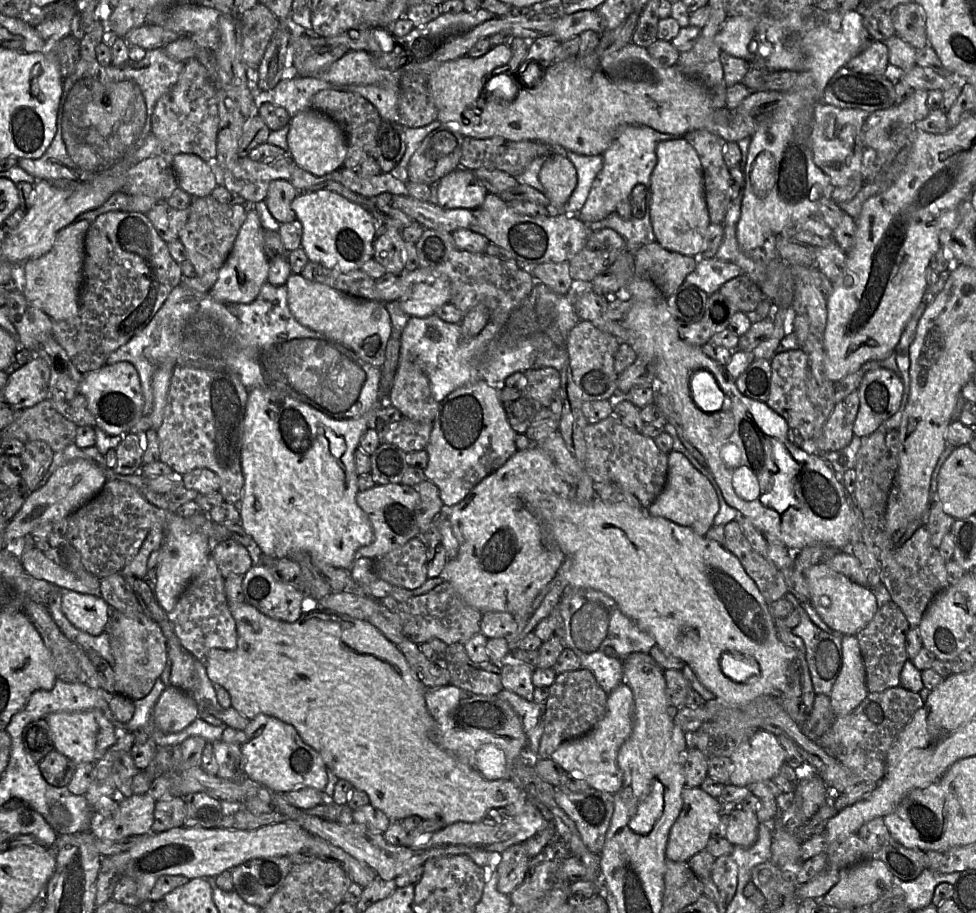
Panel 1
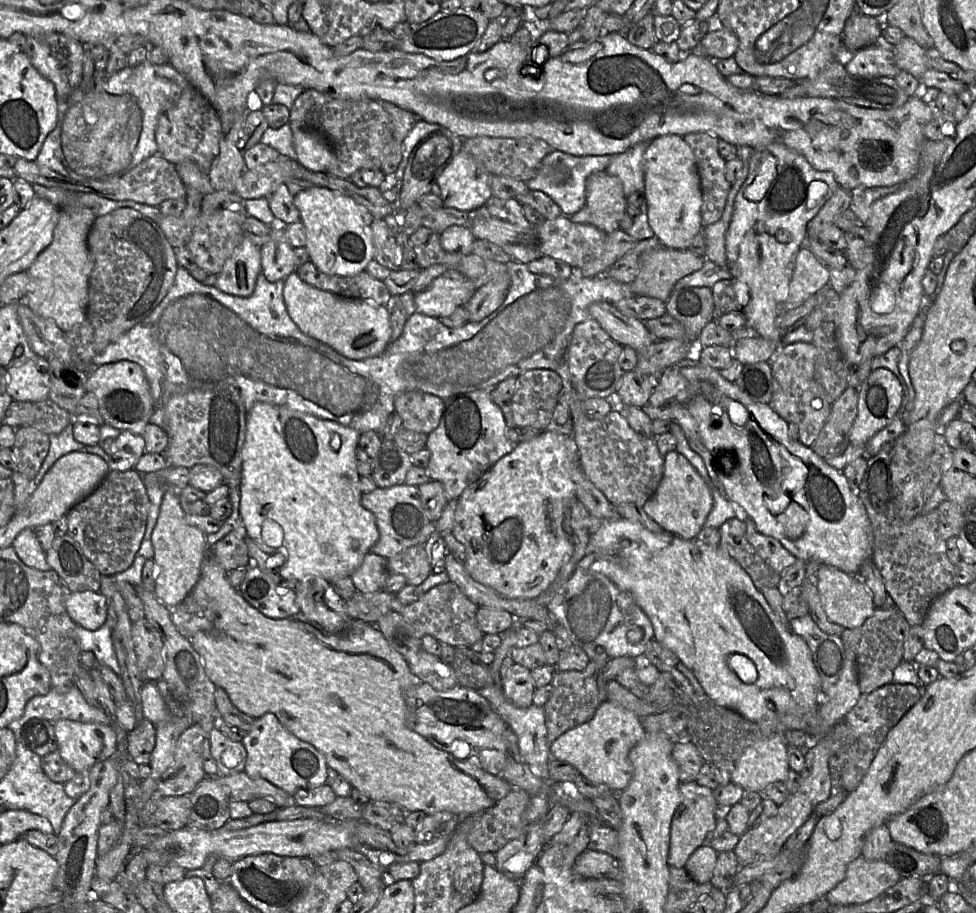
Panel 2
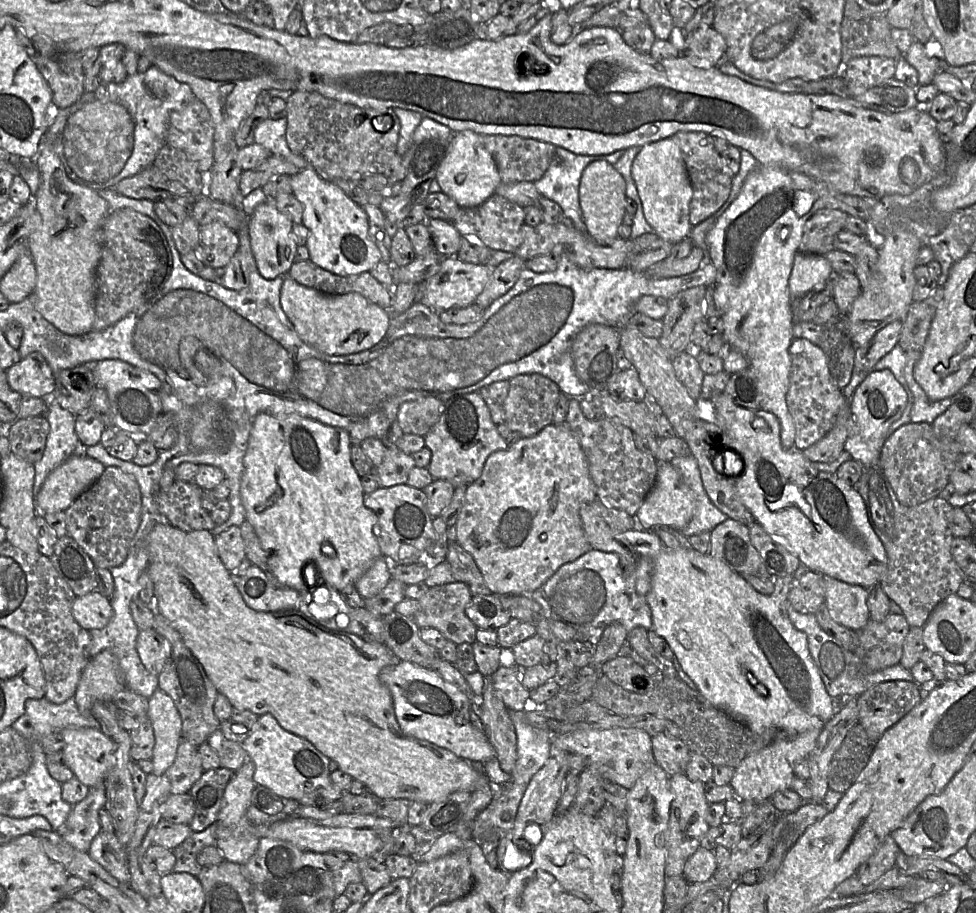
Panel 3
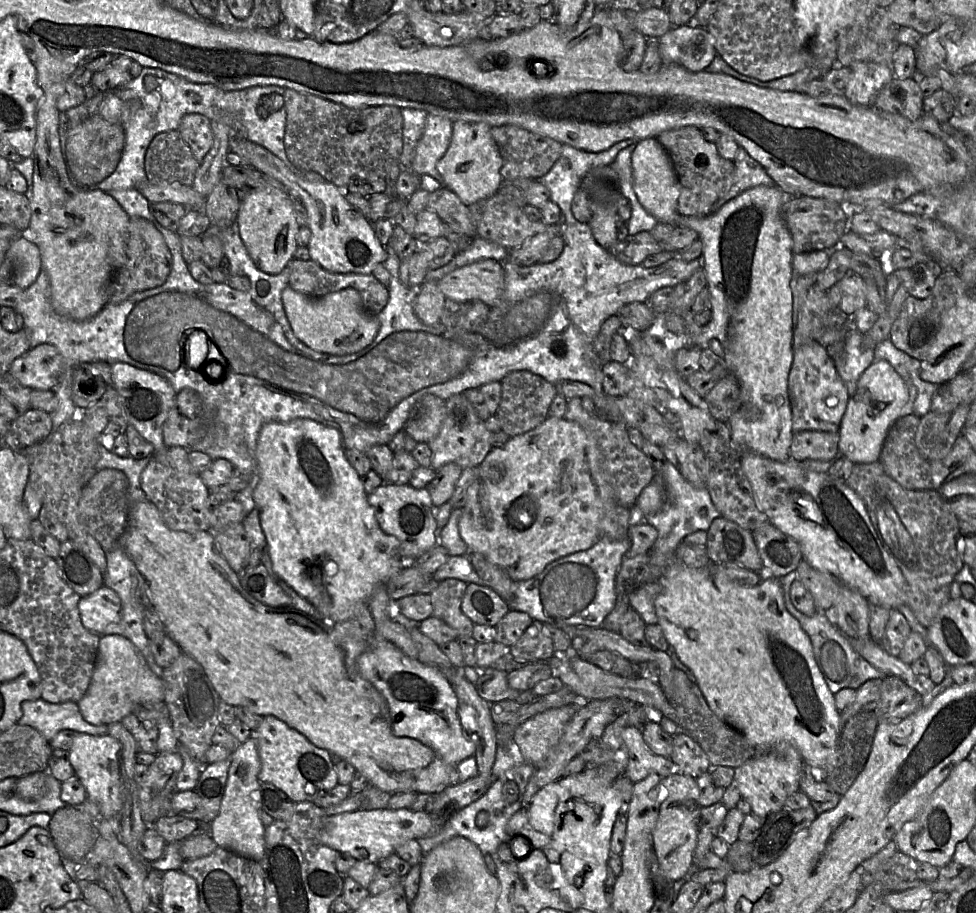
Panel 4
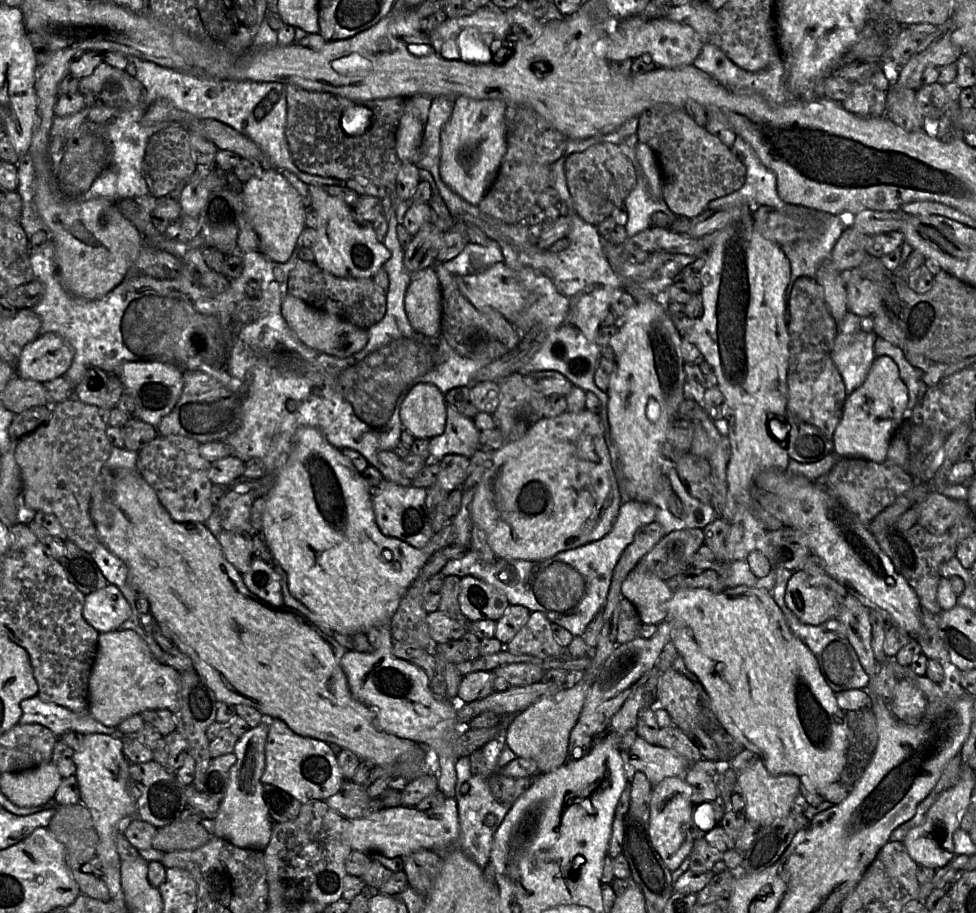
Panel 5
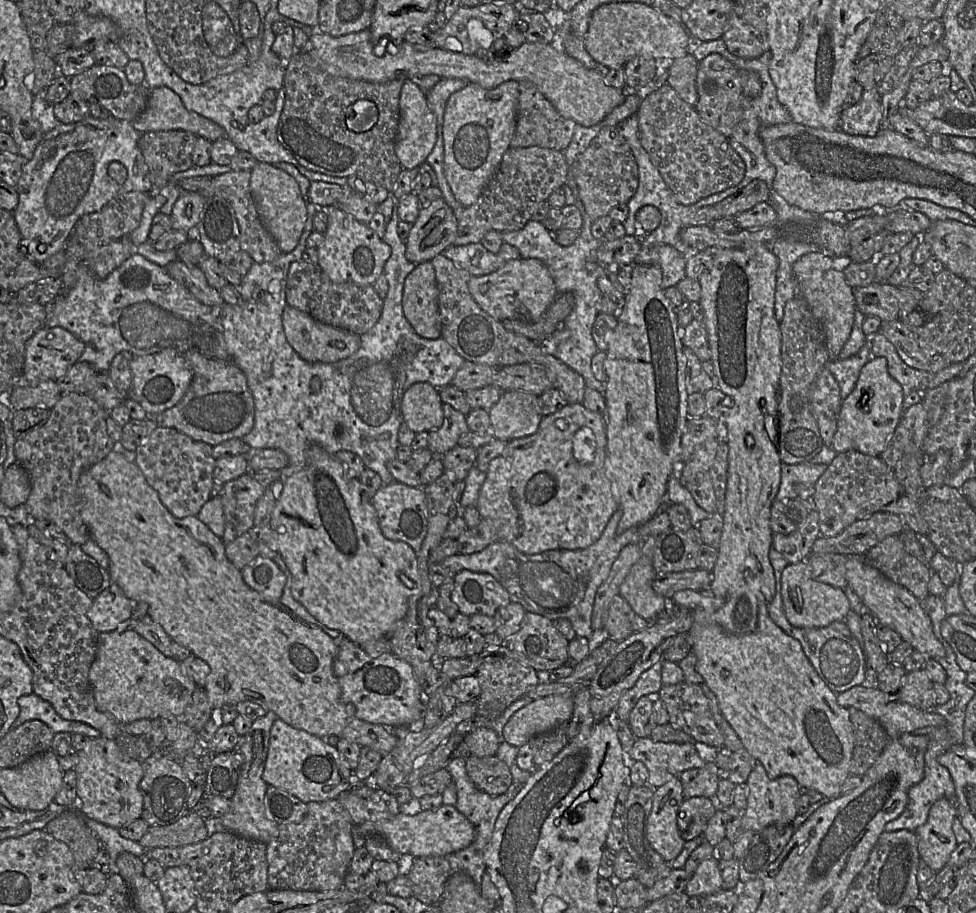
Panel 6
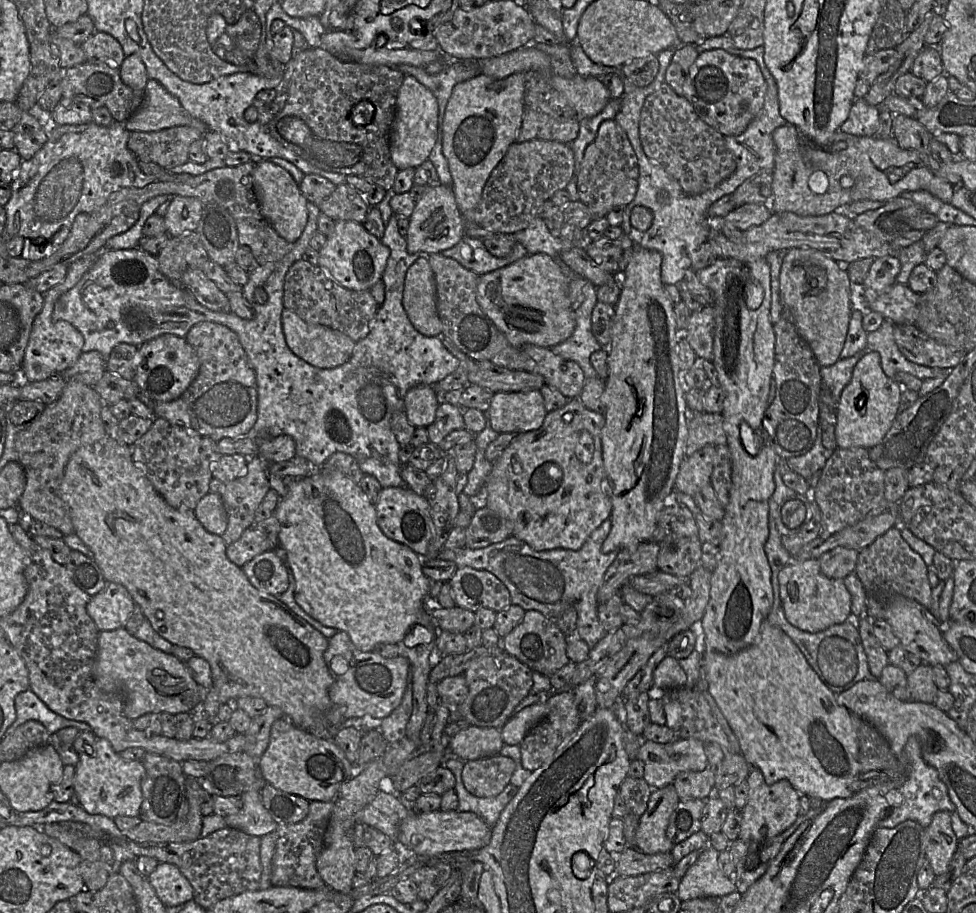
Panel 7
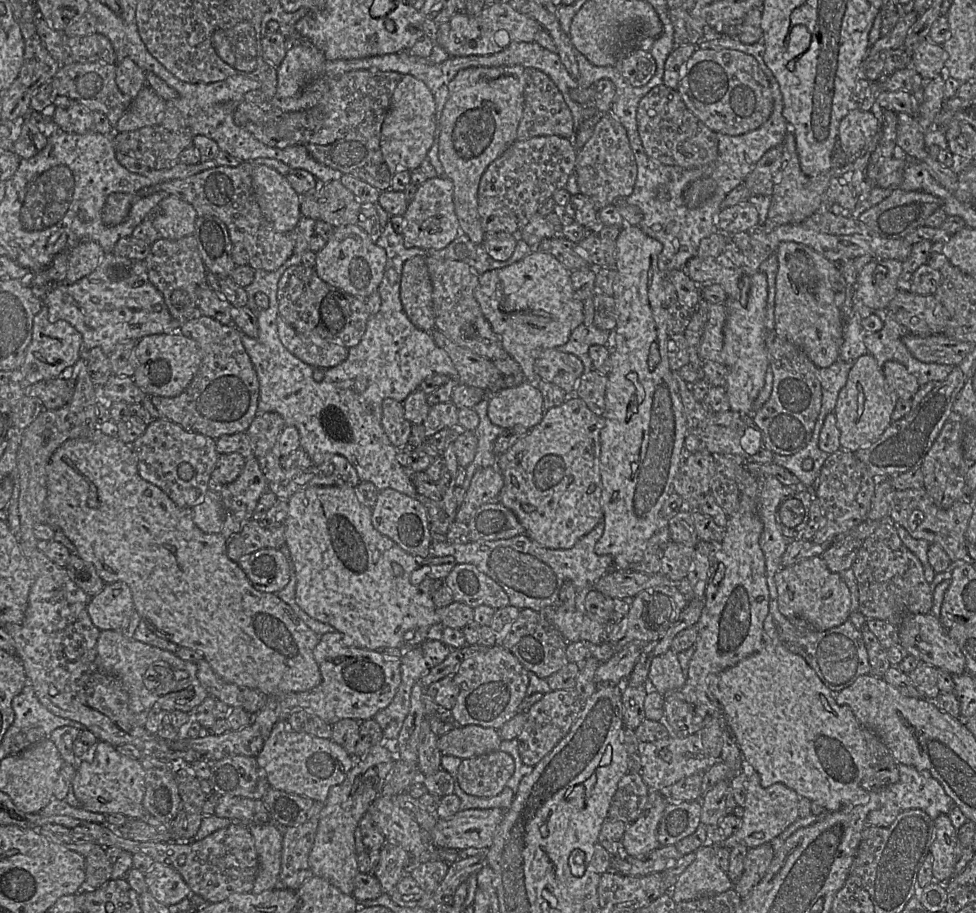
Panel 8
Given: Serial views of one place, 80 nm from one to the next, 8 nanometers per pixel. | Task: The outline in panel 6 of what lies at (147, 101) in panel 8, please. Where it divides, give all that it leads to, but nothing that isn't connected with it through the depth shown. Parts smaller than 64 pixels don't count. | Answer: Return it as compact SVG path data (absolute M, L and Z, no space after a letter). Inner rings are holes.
M156 87L150 91L146 109L132 124L141 134L183 130L206 138L211 143L226 138L225 130L220 125L187 110L180 97L167 87Z

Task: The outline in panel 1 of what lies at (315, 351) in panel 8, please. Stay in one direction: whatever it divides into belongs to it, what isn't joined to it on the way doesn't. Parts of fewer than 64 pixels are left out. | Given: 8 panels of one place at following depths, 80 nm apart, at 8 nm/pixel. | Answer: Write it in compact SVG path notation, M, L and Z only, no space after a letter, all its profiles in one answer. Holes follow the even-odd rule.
M295 273L289 276L286 286L289 309L301 325L325 334L352 350L363 361L381 369L392 334L391 320L385 304L350 296Z

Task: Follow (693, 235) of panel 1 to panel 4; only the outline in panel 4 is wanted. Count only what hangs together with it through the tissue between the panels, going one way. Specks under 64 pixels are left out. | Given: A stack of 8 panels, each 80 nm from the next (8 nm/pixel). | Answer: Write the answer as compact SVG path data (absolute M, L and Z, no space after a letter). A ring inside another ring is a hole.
M656 138L640 140L632 154L632 187L643 208L658 222L674 224L681 188L672 161Z

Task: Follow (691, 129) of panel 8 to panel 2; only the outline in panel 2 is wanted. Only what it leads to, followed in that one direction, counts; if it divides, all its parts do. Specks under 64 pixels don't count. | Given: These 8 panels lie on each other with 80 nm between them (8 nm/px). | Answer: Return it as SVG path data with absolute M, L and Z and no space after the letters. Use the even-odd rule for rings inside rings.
M709 133L683 136L696 160L702 191L701 223L703 228L717 222L724 211L732 184L726 179L726 160L720 155L720 138Z

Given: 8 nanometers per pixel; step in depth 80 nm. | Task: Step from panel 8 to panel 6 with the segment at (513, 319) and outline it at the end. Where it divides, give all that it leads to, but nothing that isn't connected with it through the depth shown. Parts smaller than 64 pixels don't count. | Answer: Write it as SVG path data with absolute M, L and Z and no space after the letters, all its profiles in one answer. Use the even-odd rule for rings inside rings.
M518 258L509 260L498 270L482 276L471 276L468 288L477 304L491 317L502 323L502 325L517 334L523 335L535 342L545 338L542 336L542 316L559 295L555 282L548 268L538 259Z

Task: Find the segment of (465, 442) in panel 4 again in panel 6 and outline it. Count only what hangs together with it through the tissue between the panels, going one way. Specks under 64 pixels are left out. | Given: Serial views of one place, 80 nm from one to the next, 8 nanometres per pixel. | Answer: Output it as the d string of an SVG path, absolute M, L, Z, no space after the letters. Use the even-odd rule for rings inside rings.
M443 403L444 421L439 429L429 431L428 448L433 452L432 460L444 456L456 447L459 438L470 431L466 415L450 404Z

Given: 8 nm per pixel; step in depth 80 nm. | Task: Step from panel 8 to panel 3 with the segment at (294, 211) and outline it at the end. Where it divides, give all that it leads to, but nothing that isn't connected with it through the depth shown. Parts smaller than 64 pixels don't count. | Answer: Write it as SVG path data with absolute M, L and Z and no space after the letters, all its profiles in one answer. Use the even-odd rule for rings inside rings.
M268 200L258 205L249 216L248 234L256 266L262 277L268 280L289 272L295 262L297 244L292 233L292 220Z

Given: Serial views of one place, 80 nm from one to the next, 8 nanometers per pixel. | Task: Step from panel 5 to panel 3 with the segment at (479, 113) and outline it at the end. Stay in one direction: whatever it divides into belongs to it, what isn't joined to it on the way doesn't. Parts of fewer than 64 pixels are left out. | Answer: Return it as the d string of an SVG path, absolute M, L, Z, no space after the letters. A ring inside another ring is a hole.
M465 130L454 133L441 161L435 179L441 191L452 198L461 208L479 206L495 193L502 179L492 155L479 141L479 134Z

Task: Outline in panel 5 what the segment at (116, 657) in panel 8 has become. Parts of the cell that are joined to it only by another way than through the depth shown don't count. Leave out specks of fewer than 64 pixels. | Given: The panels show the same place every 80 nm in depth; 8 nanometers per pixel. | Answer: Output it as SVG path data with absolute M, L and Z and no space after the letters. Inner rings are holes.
M116 630L98 636L97 651L88 683L88 707L101 724L117 728L132 715L150 709L179 710L181 674L158 662L144 640L132 630Z

